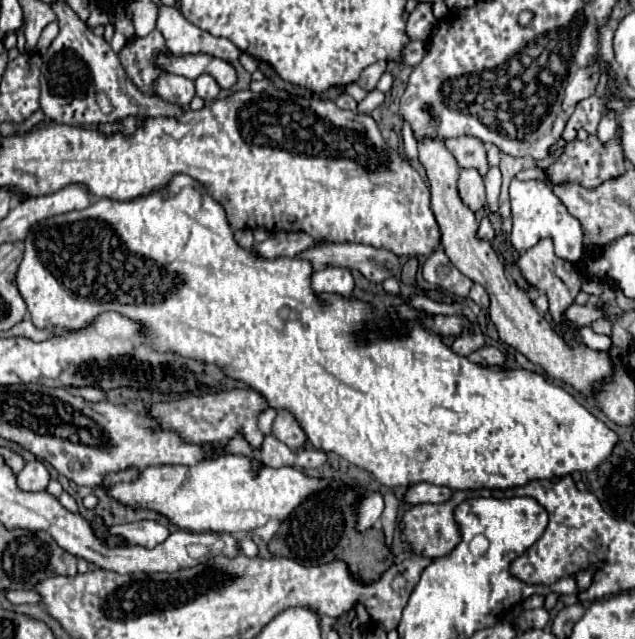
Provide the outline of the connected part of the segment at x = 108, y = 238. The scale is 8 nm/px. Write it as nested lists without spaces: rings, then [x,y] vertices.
[[[176,175],[170,181],[168,191],[162,189],[132,201],[96,199],[90,207],[82,211],[70,211],[54,219],[44,219],[42,223],[30,229],[24,245],[26,251],[22,265],[16,273],[16,283],[30,309],[32,323],[36,327],[40,329],[54,327],[60,331],[68,331],[68,329],[86,327],[86,323],[90,323],[90,319],[96,319],[102,311],[118,311],[142,323],[148,329],[154,349],[174,351],[182,357],[194,357],[224,367],[230,379],[244,381],[252,389],[262,393],[270,407],[288,409],[298,419],[300,427],[304,429],[306,437],[316,449],[326,453],[332,451],[344,457],[352,465],[358,465],[368,473],[372,473],[382,485],[390,489],[408,487],[412,483],[422,483],[422,481],[432,485],[444,485],[450,489],[512,489],[526,485],[534,479],[554,479],[554,477],[570,475],[574,471],[590,473],[612,455],[612,449],[618,443],[618,435],[612,429],[608,429],[600,419],[596,419],[568,391],[564,391],[558,385],[554,387],[540,373],[528,369],[482,367],[478,363],[472,363],[466,357],[454,355],[454,351],[450,351],[450,347],[442,343],[442,337],[424,331],[420,325],[412,327],[410,337],[392,339],[390,321],[384,317],[384,313],[370,309],[368,303],[356,299],[344,299],[336,295],[316,297],[310,287],[310,277],[312,277],[310,263],[292,257],[278,257],[274,261],[264,261],[258,259],[252,251],[240,249],[234,241],[230,225],[226,223],[226,213],[222,211],[222,205],[210,199],[210,195],[206,195],[206,189],[200,183],[192,181],[188,175]]]

